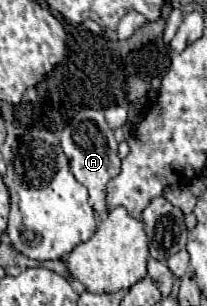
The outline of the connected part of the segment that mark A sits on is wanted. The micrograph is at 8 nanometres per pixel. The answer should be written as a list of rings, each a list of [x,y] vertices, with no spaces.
[[[79,110],[73,120],[63,128],[61,146],[65,156],[69,158],[75,180],[89,190],[89,204],[97,214],[105,214],[105,184],[119,174],[121,160],[117,156],[117,142],[113,138],[113,130],[107,126],[103,110]]]

